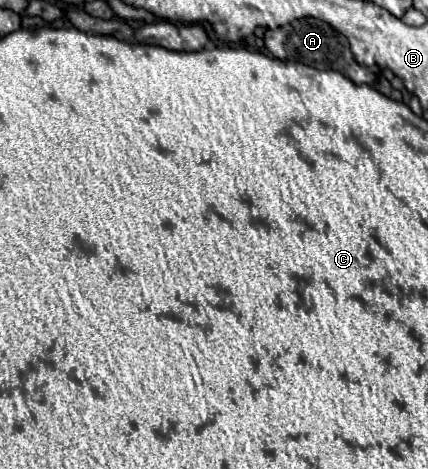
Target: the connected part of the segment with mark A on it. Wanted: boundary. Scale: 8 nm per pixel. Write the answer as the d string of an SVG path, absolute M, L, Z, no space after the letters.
M298 19L294 23L288 23L284 27L278 29L266 29L266 45L268 49L274 53L274 57L278 59L288 59L288 61L298 61L316 69L334 69L344 73L348 79L352 79L354 83L366 83L372 85L380 73L378 65L360 65L354 61L354 55L350 51L348 39L334 31L330 25L326 25L324 21L318 19Z

